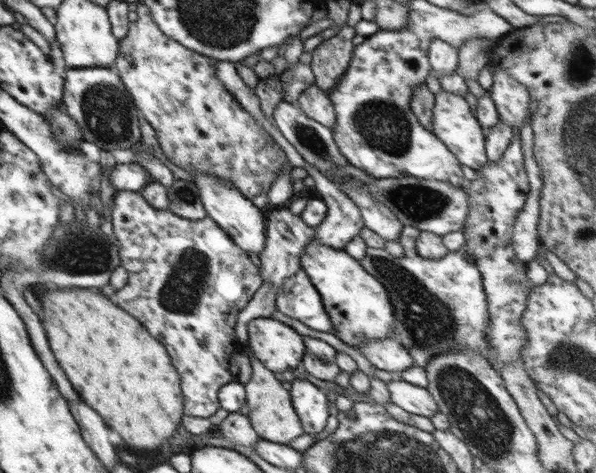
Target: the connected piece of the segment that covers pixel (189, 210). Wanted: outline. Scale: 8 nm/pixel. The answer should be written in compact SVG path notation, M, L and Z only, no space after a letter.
M177 179L166 191L167 198L169 198L169 212L193 221L207 217L203 204L199 201L199 190L192 181Z

